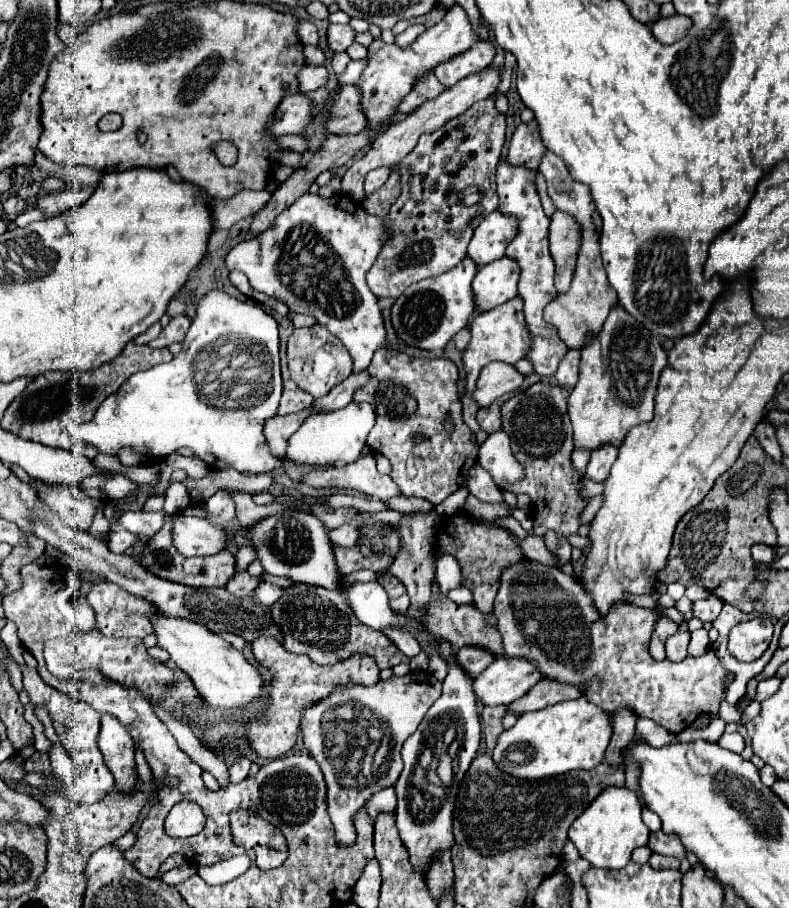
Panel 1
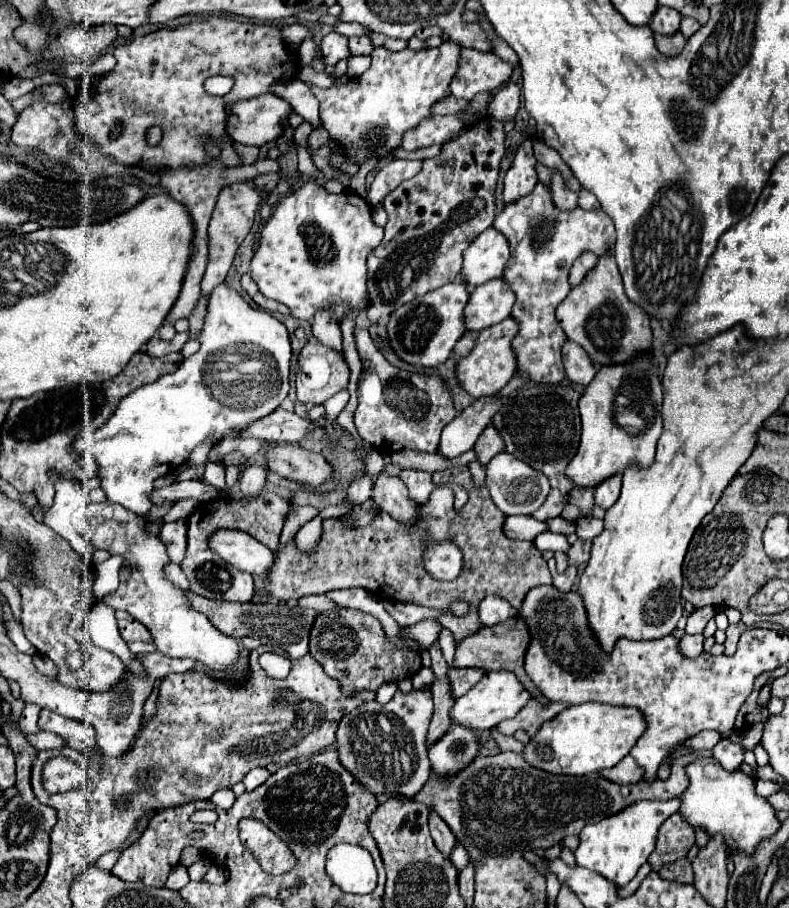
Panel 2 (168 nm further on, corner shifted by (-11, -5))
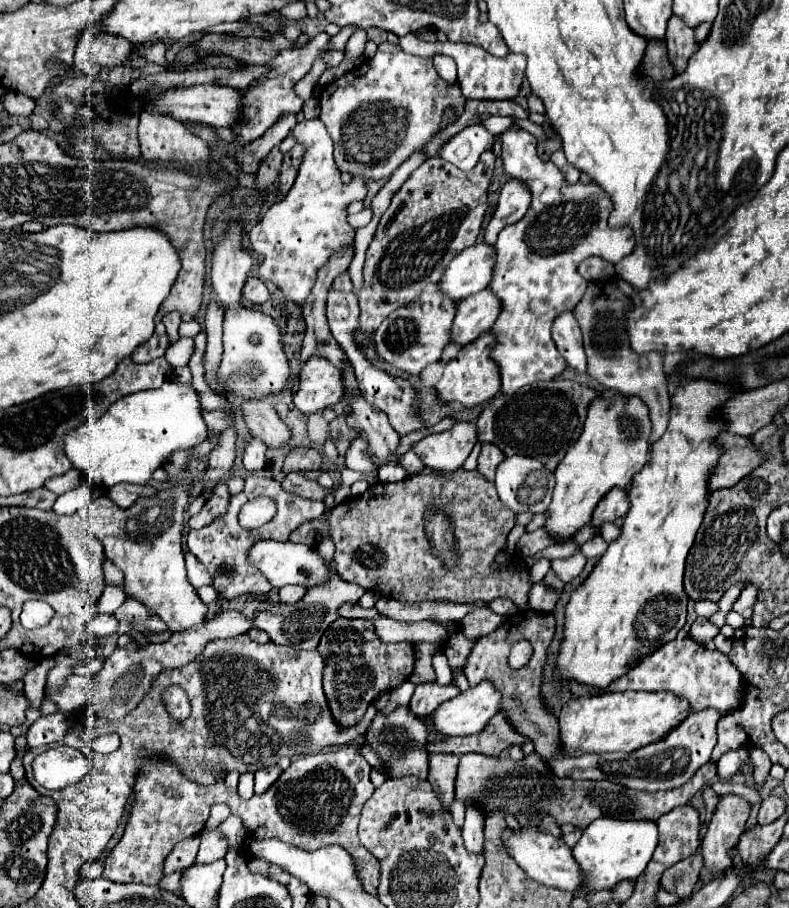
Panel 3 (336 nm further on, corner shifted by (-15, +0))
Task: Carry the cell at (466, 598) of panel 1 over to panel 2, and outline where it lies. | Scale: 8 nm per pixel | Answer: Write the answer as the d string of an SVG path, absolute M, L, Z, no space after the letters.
M487 596L483 598L483 602L479 604L479 618L485 626L493 626L499 622L505 622L507 618L515 616L517 612L513 610L513 606L509 602L505 602L499 596Z

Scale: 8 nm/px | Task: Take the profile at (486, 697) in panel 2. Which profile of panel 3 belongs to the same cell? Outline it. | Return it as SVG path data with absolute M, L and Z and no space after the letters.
M481 681L477 687L439 705L439 709L427 717L427 723L443 737L471 735L485 727L485 723L499 711L499 705L499 691L489 681Z

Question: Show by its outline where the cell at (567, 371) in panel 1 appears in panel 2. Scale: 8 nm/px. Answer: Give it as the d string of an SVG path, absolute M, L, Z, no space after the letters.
M567 340L563 346L563 364L565 364L567 378L573 384L581 384L581 386L587 386L597 372L595 366L591 364L587 352L571 340Z

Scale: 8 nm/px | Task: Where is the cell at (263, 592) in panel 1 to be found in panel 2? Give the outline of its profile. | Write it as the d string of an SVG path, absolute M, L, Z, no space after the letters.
M323 594L323 596L305 596L305 598L301 598L299 602L297 602L301 608L313 608L313 610L317 610L317 612L327 612L331 606L333 606L333 602Z

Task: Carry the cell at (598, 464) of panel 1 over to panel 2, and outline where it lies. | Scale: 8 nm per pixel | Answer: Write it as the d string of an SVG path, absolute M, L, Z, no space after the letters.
M615 474L615 478L607 478L607 482L599 482L595 488L595 504L603 510L611 508L621 492L621 474Z

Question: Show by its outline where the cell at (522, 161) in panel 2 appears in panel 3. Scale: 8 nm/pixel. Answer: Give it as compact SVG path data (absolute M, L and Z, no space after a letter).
M521 181L505 183L501 193L499 193L497 209L495 209L491 221L485 229L485 243L495 245L499 231L505 225L511 225L511 223L523 219L529 205L531 205L531 193L529 193L525 183L521 183Z

